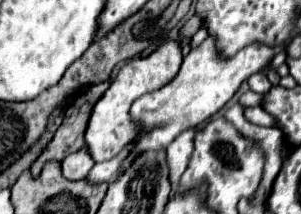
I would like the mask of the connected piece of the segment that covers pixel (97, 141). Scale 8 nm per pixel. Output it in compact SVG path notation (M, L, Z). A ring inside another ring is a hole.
M162 41L156 51L152 51L148 57L134 57L130 59L118 73L118 77L112 81L108 91L102 95L102 99L94 105L88 129L86 129L86 145L90 147L90 153L94 161L108 161L114 155L118 155L130 139L138 135L138 127L130 117L130 105L144 93L156 91L170 83L182 63L182 49L178 41Z

